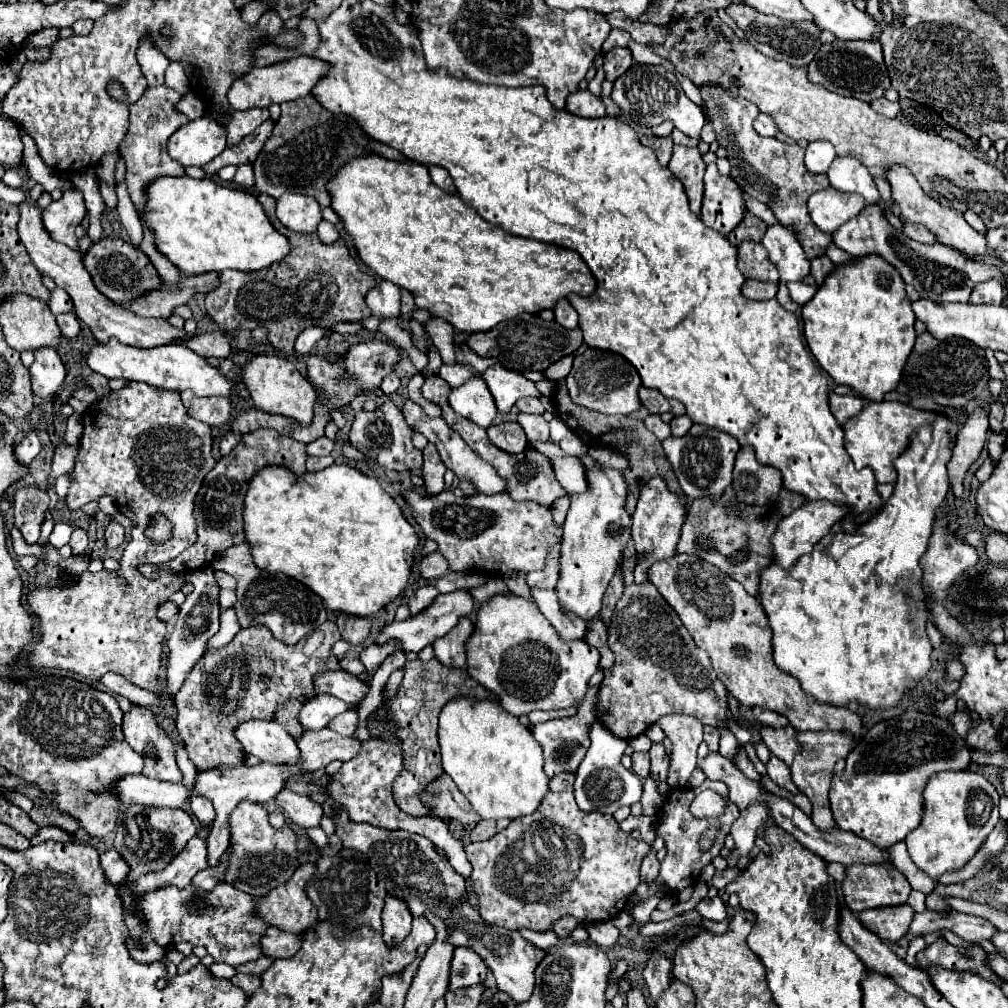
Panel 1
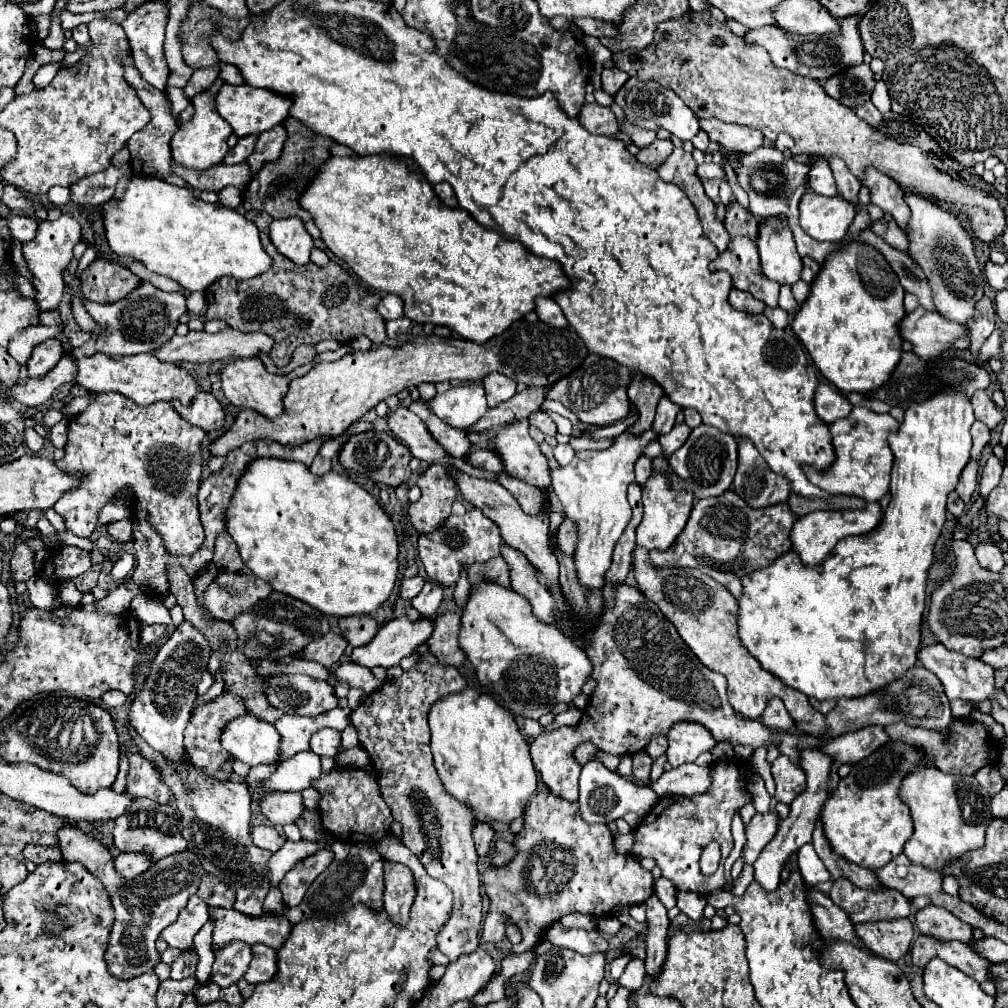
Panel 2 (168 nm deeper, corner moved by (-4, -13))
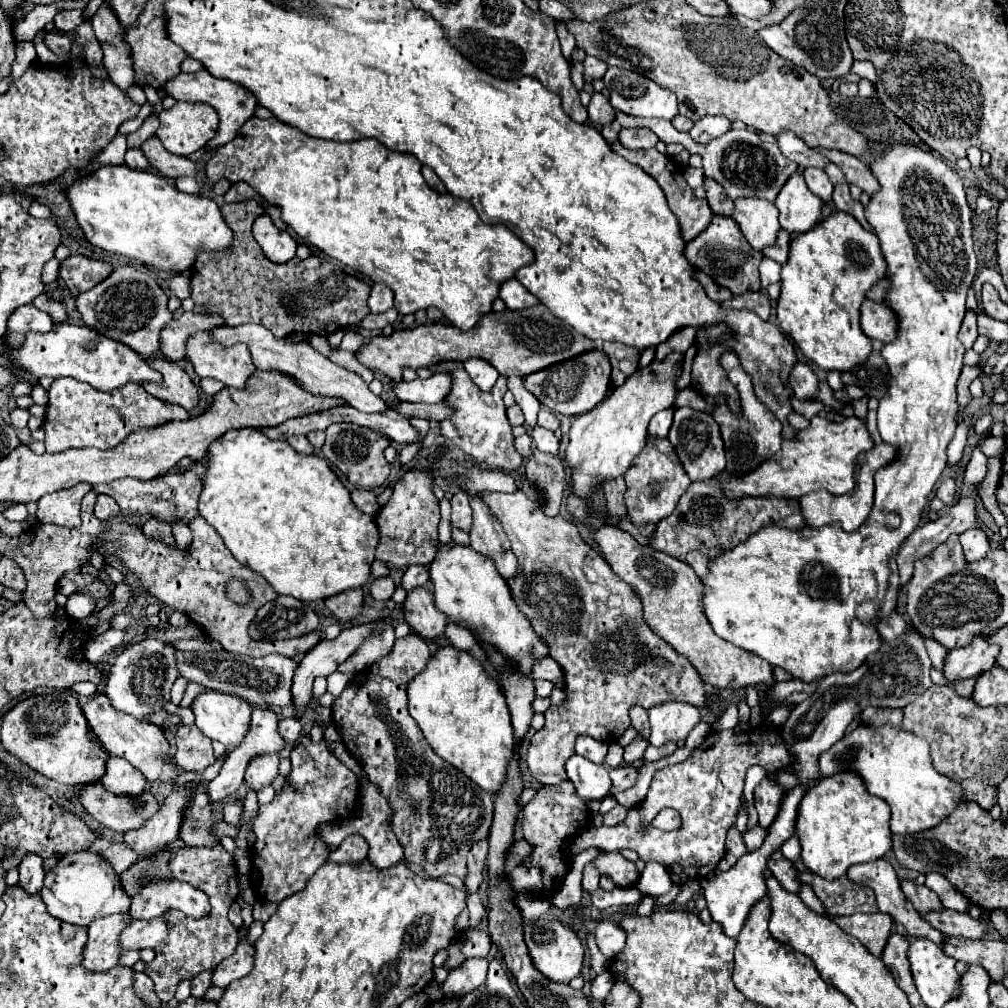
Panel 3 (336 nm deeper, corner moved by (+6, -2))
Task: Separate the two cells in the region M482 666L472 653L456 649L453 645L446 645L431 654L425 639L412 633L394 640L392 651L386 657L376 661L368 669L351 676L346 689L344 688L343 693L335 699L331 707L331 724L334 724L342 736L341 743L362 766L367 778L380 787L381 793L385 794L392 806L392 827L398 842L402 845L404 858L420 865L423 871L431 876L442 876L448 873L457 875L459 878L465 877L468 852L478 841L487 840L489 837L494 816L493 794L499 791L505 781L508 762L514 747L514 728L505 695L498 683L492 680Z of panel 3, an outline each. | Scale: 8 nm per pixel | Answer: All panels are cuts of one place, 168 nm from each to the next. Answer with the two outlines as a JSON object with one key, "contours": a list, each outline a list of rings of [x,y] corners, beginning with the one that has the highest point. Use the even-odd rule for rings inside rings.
{"contours":[[[[417,634],[394,640],[392,651],[386,657],[350,677],[346,689],[332,703],[331,724],[338,729],[342,736],[341,743],[362,766],[367,778],[376,783],[388,798],[393,810],[392,827],[402,845],[404,858],[420,865],[431,876],[448,873],[464,878],[468,852],[478,841],[489,837],[494,816],[494,797],[492,792],[479,787],[432,750],[408,711],[407,681],[422,672],[430,654],[425,639]]],[[[446,645],[430,654],[421,673],[407,681],[408,711],[428,745],[479,787],[496,794],[506,778],[514,728],[501,687],[472,653]]]]}

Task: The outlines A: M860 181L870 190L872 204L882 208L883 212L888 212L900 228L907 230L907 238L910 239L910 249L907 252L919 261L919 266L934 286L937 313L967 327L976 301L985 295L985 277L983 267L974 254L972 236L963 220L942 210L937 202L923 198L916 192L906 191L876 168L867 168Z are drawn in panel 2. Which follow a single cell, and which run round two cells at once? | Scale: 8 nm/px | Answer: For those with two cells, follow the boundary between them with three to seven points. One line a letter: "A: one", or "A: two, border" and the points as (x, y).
A: two, border (906, 191), (904, 199), (910, 211), (907, 230)

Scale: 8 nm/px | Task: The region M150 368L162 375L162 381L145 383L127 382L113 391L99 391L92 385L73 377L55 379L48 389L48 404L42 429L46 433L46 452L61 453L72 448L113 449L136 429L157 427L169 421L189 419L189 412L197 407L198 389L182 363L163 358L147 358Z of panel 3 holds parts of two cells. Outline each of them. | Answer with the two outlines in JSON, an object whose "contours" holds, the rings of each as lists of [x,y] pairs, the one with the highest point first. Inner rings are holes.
{"contours":[[[[163,356],[147,358],[147,363],[150,368],[159,371],[162,375],[162,381],[141,383],[148,393],[162,401],[180,405],[188,412],[197,407],[200,389],[192,383],[182,363],[172,362]]],[[[61,377],[53,381],[48,389],[48,404],[42,429],[46,433],[46,452],[61,453],[72,448],[113,449],[136,429],[157,427],[169,421],[189,419],[186,408],[162,401],[148,393],[143,385],[127,382],[113,391],[99,391],[92,385],[77,381],[73,377]]]]}

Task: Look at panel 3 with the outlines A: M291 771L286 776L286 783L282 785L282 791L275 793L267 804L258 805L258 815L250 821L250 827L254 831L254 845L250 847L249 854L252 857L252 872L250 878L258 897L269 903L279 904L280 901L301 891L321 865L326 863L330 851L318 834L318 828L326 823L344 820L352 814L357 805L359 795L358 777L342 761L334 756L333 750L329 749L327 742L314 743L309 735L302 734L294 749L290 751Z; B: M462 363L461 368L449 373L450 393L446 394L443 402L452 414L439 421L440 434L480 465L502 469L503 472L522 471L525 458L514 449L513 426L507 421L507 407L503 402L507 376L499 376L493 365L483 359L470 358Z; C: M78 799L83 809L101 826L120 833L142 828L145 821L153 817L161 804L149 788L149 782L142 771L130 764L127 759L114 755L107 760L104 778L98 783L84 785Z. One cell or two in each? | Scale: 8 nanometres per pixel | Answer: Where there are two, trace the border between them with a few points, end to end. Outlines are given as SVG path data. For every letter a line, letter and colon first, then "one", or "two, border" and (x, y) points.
A: one
B: two, border (462, 366), (469, 378), (482, 390), (488, 390), (499, 376)
C: two, border (98, 782), (118, 795), (138, 795), (149, 788)

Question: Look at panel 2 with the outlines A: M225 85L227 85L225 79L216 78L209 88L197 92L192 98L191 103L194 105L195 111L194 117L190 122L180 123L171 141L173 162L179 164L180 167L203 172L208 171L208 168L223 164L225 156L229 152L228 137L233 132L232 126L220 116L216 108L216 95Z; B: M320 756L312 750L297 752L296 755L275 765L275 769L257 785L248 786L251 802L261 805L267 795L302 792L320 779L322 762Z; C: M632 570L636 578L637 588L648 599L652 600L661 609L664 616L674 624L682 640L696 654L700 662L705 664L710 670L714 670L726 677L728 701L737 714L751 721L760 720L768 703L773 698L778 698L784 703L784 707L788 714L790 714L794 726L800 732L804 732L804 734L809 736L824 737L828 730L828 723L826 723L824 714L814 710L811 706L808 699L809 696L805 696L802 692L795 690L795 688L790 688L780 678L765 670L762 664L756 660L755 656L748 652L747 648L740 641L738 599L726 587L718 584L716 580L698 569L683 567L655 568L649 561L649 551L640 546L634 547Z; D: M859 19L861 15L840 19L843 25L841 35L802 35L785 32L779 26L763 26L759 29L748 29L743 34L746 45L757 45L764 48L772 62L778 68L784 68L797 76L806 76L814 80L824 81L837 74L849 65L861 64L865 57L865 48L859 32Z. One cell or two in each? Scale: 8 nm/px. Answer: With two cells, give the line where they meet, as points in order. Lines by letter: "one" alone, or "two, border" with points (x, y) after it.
A: one
B: one
C: one
D: one

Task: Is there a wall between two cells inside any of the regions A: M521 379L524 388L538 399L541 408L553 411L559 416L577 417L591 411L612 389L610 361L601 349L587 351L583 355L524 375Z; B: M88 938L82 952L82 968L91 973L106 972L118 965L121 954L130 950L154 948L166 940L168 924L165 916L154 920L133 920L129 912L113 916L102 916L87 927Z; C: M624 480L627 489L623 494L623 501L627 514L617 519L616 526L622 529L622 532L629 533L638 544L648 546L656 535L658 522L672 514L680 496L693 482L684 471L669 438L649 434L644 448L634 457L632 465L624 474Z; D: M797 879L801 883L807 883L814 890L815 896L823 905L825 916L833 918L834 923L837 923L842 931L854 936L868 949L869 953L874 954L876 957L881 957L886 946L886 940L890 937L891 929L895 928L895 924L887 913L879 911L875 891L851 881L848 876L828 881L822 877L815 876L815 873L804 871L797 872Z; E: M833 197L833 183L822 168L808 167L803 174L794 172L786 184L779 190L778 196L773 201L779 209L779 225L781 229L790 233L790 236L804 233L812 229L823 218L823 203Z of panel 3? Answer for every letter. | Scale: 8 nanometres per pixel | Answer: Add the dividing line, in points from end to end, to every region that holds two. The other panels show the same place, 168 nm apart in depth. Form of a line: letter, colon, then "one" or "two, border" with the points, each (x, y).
A: one
B: two, border (132, 919), (121, 931), (117, 939), (118, 952), (120, 954)
C: two, border (625, 515), (637, 523), (653, 521), (656, 524)
D: two, border (878, 911), (873, 913), (855, 912), (847, 915), (836, 915), (833, 918)
E: two, border (803, 174), (804, 182), (809, 190), (823, 202)

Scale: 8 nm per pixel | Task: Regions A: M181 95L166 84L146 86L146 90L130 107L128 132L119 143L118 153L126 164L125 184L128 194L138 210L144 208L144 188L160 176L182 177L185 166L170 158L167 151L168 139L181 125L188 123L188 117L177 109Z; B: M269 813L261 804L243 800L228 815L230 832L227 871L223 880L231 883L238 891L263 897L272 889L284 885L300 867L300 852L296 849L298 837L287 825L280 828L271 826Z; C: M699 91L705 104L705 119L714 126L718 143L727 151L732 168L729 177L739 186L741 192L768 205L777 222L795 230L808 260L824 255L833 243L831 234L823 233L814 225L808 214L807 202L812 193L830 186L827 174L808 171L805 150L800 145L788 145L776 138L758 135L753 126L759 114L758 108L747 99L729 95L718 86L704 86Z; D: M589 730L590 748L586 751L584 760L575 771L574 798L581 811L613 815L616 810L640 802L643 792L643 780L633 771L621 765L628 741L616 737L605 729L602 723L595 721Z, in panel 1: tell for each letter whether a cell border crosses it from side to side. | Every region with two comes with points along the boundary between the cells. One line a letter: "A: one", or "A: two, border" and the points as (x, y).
A: one
B: one
C: one
D: one

